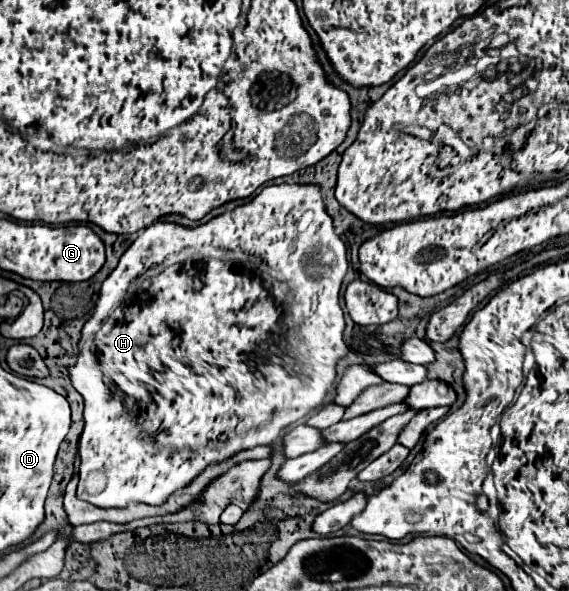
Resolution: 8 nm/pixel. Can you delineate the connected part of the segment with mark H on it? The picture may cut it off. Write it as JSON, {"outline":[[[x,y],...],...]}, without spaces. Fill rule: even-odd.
{"outline":[[[282,182],[282,184],[274,184],[274,186],[264,186],[262,192],[256,194],[250,202],[240,204],[240,206],[236,206],[234,210],[226,210],[224,214],[214,216],[214,218],[210,218],[206,224],[200,224],[200,226],[194,226],[194,228],[182,226],[182,224],[176,224],[176,222],[162,222],[162,220],[150,224],[150,226],[130,244],[130,248],[122,254],[118,266],[102,283],[98,302],[96,302],[96,308],[94,308],[94,314],[92,314],[92,318],[90,318],[90,320],[84,324],[84,328],[82,328],[82,336],[80,336],[80,342],[78,342],[76,364],[68,366],[68,374],[70,374],[72,386],[74,386],[74,388],[82,394],[82,398],[84,398],[84,422],[86,422],[86,424],[84,424],[84,432],[82,432],[82,436],[80,436],[80,458],[82,458],[82,464],[80,464],[80,474],[78,474],[78,476],[80,476],[80,480],[78,480],[78,496],[80,496],[82,500],[86,500],[86,502],[98,506],[98,508],[124,508],[124,506],[128,506],[128,504],[132,504],[132,502],[144,502],[144,504],[154,504],[154,506],[164,504],[164,502],[170,498],[170,494],[174,494],[176,490],[186,488],[186,486],[188,486],[204,468],[208,468],[210,464],[218,464],[218,462],[222,462],[222,460],[226,460],[226,458],[238,454],[240,450],[248,450],[248,448],[254,448],[254,446],[260,446],[260,444],[272,444],[274,440],[278,440],[278,436],[282,434],[284,428],[288,428],[290,424],[294,424],[294,422],[306,418],[310,412],[318,410],[318,408],[322,406],[322,402],[326,400],[326,396],[330,394],[330,390],[332,390],[332,384],[334,384],[334,380],[336,380],[336,364],[338,364],[338,360],[344,358],[344,356],[350,352],[348,344],[344,342],[346,320],[344,320],[344,310],[342,310],[342,306],[340,306],[340,286],[342,286],[342,280],[344,280],[344,276],[346,276],[346,272],[348,272],[348,266],[350,266],[350,262],[348,262],[348,246],[340,240],[340,236],[338,236],[336,230],[334,230],[334,220],[332,220],[332,216],[330,216],[328,210],[326,210],[324,196],[322,196],[322,188],[320,188],[320,186],[312,186],[312,184],[286,184],[286,182]],[[208,246],[216,246],[216,248],[222,248],[222,250],[242,250],[242,252],[246,252],[246,254],[250,254],[250,256],[256,256],[256,258],[260,258],[260,260],[252,258],[252,262],[250,262],[248,266],[242,264],[242,262],[240,262],[240,264],[238,264],[238,262],[228,262],[228,260],[220,258],[218,254],[216,254],[216,256],[206,254]],[[278,370],[284,372],[284,382],[278,380],[278,374],[276,374]],[[90,476],[102,478],[104,486],[98,490],[98,478],[96,478],[96,480],[90,480]]]}

